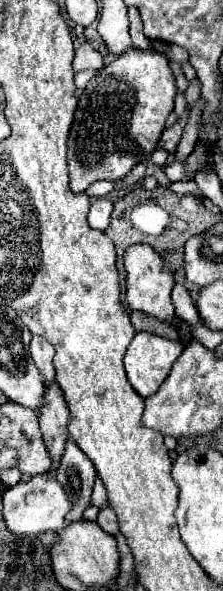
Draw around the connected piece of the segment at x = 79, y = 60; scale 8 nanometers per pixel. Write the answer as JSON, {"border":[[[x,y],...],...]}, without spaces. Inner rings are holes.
{"border":[[[80,44],[80,48],[76,50],[76,56],[74,56],[74,72],[80,72],[80,70],[88,70],[88,68],[94,68],[94,70],[100,70],[104,66],[104,58],[100,56],[98,50],[94,50],[90,44]]]}

